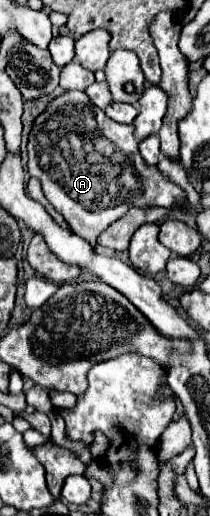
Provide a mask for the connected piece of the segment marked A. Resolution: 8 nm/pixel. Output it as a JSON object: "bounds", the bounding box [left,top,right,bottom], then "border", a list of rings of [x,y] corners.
{"bounds":[27,90,187,246],"border":[[[73,90],[65,92],[49,102],[49,106],[39,114],[33,122],[27,142],[29,164],[27,170],[31,176],[41,180],[43,192],[47,200],[61,212],[71,226],[71,230],[79,236],[85,236],[93,246],[97,244],[97,236],[115,220],[119,220],[129,208],[139,206],[165,206],[169,208],[173,202],[187,202],[185,192],[171,184],[157,166],[147,166],[137,150],[137,138],[133,134],[133,124],[115,124],[115,120],[107,118],[101,108],[95,108],[85,92]]]}

